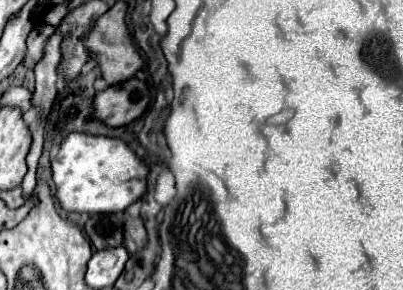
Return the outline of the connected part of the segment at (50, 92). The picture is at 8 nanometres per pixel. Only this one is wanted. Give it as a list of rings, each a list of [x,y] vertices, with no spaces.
[[[60,31],[52,35],[46,47],[44,59],[34,69],[36,73],[36,91],[32,93],[32,107],[38,107],[42,111],[42,117],[50,113],[52,101],[56,97],[56,65],[60,63]]]

